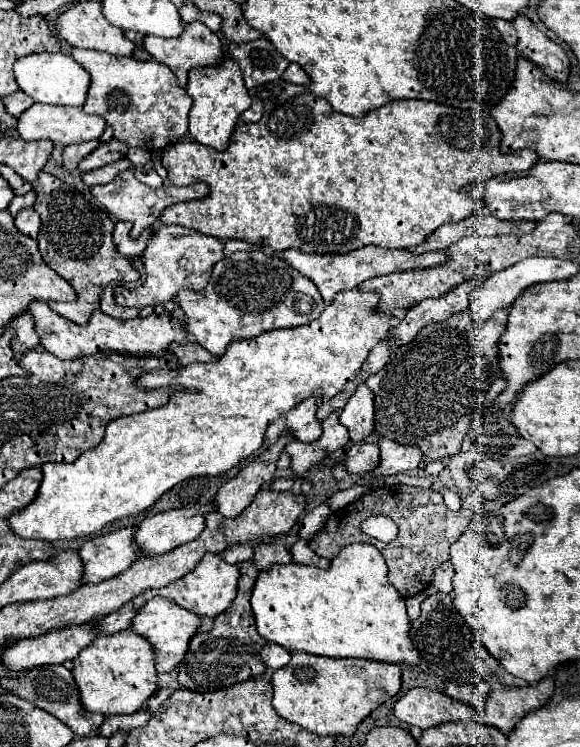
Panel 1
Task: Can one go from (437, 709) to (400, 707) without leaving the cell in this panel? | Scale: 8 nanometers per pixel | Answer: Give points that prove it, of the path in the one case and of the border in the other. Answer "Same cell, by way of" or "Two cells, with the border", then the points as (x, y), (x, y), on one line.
Same cell, by way of (419, 712)

